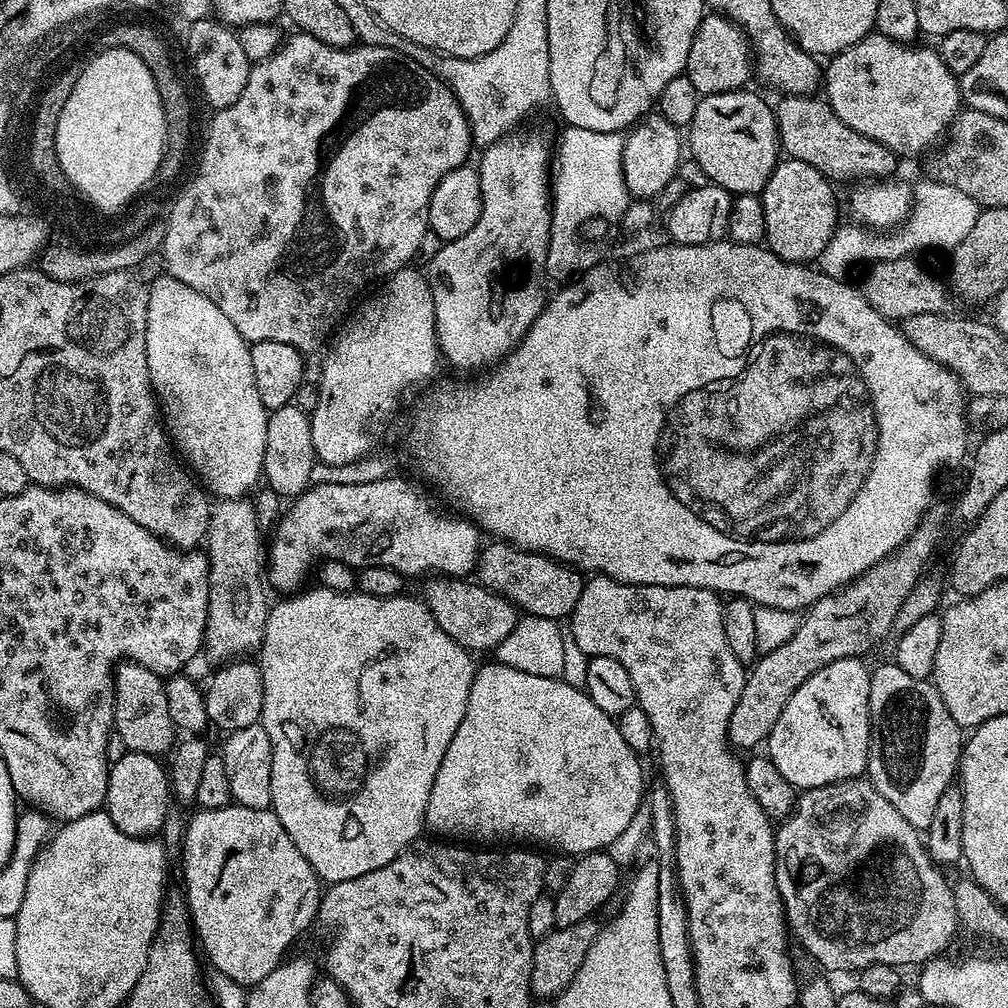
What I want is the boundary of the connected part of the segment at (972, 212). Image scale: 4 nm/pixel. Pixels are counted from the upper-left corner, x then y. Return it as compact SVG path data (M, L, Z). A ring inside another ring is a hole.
M924 178L920 185L912 188L912 210L907 220L895 230L881 234L852 222L848 222L845 228L844 225L837 227L830 242L826 242L826 250L822 250L818 258L819 271L828 276L843 277L847 268L852 268L863 260L896 260L899 256L921 254L920 252L926 251L927 248L957 248L962 238L970 234L974 222L978 222L981 211L980 203L970 198L970 194L962 194L962 190L954 190L954 186Z

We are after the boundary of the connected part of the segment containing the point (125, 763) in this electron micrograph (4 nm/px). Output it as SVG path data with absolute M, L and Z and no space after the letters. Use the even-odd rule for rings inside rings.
M125 751L111 761L108 770L108 789L104 795L104 804L108 817L122 830L122 834L130 834L141 838L152 838L164 824L168 816L168 800L170 801L170 785L165 765L150 754Z

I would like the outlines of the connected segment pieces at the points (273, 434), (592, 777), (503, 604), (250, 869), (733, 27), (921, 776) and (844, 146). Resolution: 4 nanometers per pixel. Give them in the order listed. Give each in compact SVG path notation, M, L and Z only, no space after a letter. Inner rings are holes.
M294 402L269 411L262 476L281 498L302 496L312 484L310 470L314 470L318 459L311 437L311 420L311 415Z
M489 662L489 664L484 664L484 665L482 665L482 666L481 666L481 665L479 665L479 667L477 667L477 668L476 668L476 677L474 677L474 678L473 678L473 680L472 680L472 685L471 685L471 686L470 686L470 698L469 698L469 699L468 699L468 701L467 701L467 702L466 702L466 714L465 714L465 715L464 715L464 717L463 717L463 718L462 718L462 723L460 723L460 725L459 725L459 726L458 726L458 730L454 730L454 738L450 738L450 746L446 746L446 754L445 754L445 755L444 755L444 757L443 757L443 758L442 758L442 766L438 766L438 774L437 774L437 775L436 775L436 777L435 777L435 778L434 778L434 786L433 786L433 787L432 787L432 789L431 789L431 790L430 790L430 802L429 802L429 803L428 803L428 805L427 805L427 806L426 806L426 814L425 814L425 815L424 815L424 818L425 818L425 821L426 821L426 824L427 824L427 827L428 827L428 828L429 828L429 829L430 829L430 828L431 828L431 827L432 827L432 828L433 828L433 830L434 830L434 831L436 831L436 832L441 832L441 834L442 834L442 835L444 835L444 836L441 836L441 837L444 837L444 838L456 838L456 837L452 837L452 836L465 836L465 838L466 838L466 839L468 839L468 840L465 840L465 841L468 841L468 842L476 842L476 841L472 841L472 840L480 840L480 839L484 839L484 840L508 840L508 839L510 839L510 838L511 838L511 836L513 836L513 838L514 838L514 839L516 839L516 842L524 842L524 841L520 841L520 840L533 840L533 842L534 842L534 843L536 843L536 844L540 844L540 843L544 843L544 844L545 844L545 846L546 846L546 847L548 847L548 848L556 848L556 849L552 849L552 850L559 850L559 851L560 851L560 852L561 852L561 853L564 853L564 854L583 854L583 853L585 853L585 852L598 852L598 851L601 851L601 850L604 850L604 849L607 849L607 847L608 847L608 844L609 844L609 843L610 843L610 842L614 842L614 838L618 838L618 834L622 834L622 830L626 830L626 826L630 826L630 822L631 822L631 821L632 821L632 820L635 820L635 819L637 819L637 816L638 816L638 813L639 813L639 812L636 812L636 811L638 811L638 810L639 810L639 808L640 808L640 811L641 811L641 808L642 808L642 801L643 801L643 800L644 800L644 799L645 799L645 796L646 796L646 787L645 787L645 788L644 788L644 768L643 768L643 766L642 766L642 765L640 765L640 760L641 760L641 757L640 757L640 756L639 756L639 755L638 755L638 753L636 753L636 752L635 752L635 751L634 751L634 750L630 750L630 746L628 746L628 745L627 745L627 744L626 744L626 738L622 738L622 734L621 734L621 733L620 733L620 731L619 731L619 730L618 730L618 726L617 726L617 725L616 725L616 720L615 720L615 719L613 719L613 717L610 717L610 716L608 716L608 715L607 715L607 714L606 714L606 713L604 713L604 712L603 712L603 711L602 711L602 710L598 710L598 706L594 706L594 702L593 702L593 701L592 701L592 700L591 700L591 698L589 698L589 697L588 697L588 694L587 694L587 692L585 692L585 691L583 691L583 690L581 690L581 689L578 689L578 688L575 688L575 687L574 687L574 686L570 686L570 685L568 685L568 684L567 684L567 683L566 683L566 682L565 682L565 681L564 681L564 679L561 679L561 678L538 678L538 677L537 677L537 676L535 676L535 675L534 675L534 674L522 674L522 670L514 670L514 669L513 669L513 668L511 668L511 667L510 667L510 666L506 666L506 665L505 665L505 664L498 664L498 663L495 663L495 662Z
M437 575L429 579L424 588L422 599L430 610L434 622L454 638L462 647L473 654L479 652L491 653L514 630L518 619L518 609L504 596L483 588L479 582L468 578L449 578ZM432 580L432 581L431 581ZM472 583L472 584L471 584Z
M233 802L218 810L196 810L196 813L189 818L188 829L184 832L184 892L188 895L186 908L190 913L190 923L198 937L199 947L206 960L206 955L208 955L209 962L213 964L211 967L215 971L234 978L234 982L251 986L262 982L262 978L266 978L266 974L273 972L289 955L288 947L311 926L312 920L314 924L320 911L322 881L310 866L310 862L306 862L306 858L302 858L302 850L298 850L298 846L294 846L294 838L290 838L290 834L286 834L286 826L282 826L282 822L278 822L275 812L266 808L247 808Z
M719 14L705 15L704 20L698 26L694 34L694 42L690 42L690 54L686 74L690 82L694 82L694 90L698 90L701 97L713 96L719 92L735 92L743 89L744 84L754 72L754 60L750 55L750 45L747 36L744 35L744 29L739 24L732 23L727 16Z
M895 662L873 667L871 674L867 779L910 826L927 830L938 798L957 775L965 733L950 718L935 683L913 678Z
M787 94L781 95L779 98L780 101L775 101L774 111L776 129L780 135L780 146L785 157L806 162L806 166L814 166L814 170L818 170L833 182L839 182L839 180L864 182L869 178L888 178L895 173L892 171L895 170L896 163L898 163L896 153L891 152L886 146L882 146L882 142L878 142L874 138L866 138L862 134L858 134L858 130L850 130L850 126L846 126L846 122L842 122L842 118L838 118L838 114L834 114L827 99L816 100L815 95L789 96Z

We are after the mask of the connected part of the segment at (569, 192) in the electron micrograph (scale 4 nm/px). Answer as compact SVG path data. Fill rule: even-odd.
M569 126L564 130L560 145L557 148L555 145L554 163L550 168L552 234L547 263L552 264L558 275L571 277L588 272L602 259L601 253L596 253L592 244L582 238L582 226L596 216L609 222L619 221L627 210L630 193L623 176L625 137L620 132L595 132Z

